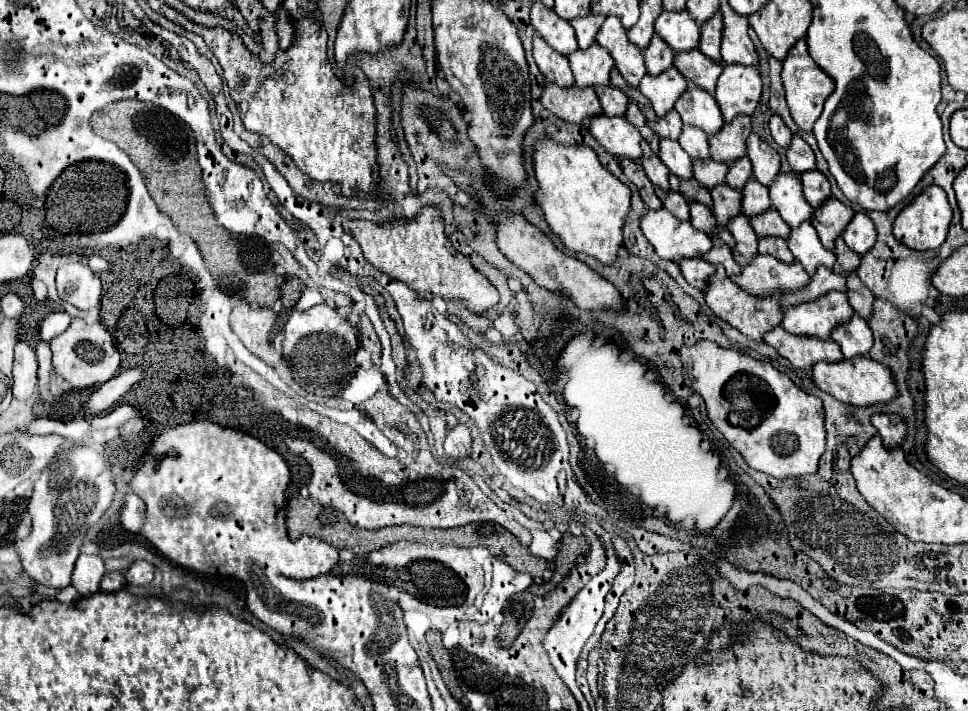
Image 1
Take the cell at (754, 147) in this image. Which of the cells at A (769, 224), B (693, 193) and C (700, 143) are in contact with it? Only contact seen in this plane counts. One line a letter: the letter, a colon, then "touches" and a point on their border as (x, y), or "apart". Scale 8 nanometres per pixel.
A: apart
B: apart
C: apart

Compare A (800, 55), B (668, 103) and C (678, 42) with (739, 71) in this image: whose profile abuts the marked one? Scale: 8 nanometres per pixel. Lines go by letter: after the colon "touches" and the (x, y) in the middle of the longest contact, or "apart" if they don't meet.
A: apart
B: apart
C: apart

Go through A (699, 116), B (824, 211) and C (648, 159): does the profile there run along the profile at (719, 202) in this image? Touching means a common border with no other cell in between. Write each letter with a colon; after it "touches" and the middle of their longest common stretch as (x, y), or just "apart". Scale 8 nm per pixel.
A: apart
B: apart
C: apart

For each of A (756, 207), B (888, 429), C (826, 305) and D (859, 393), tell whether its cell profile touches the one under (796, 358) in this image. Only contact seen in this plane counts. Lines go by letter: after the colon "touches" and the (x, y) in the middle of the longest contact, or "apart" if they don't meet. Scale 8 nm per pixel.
A: apart
B: apart
C: touches (802, 335)
D: touches (826, 361)

